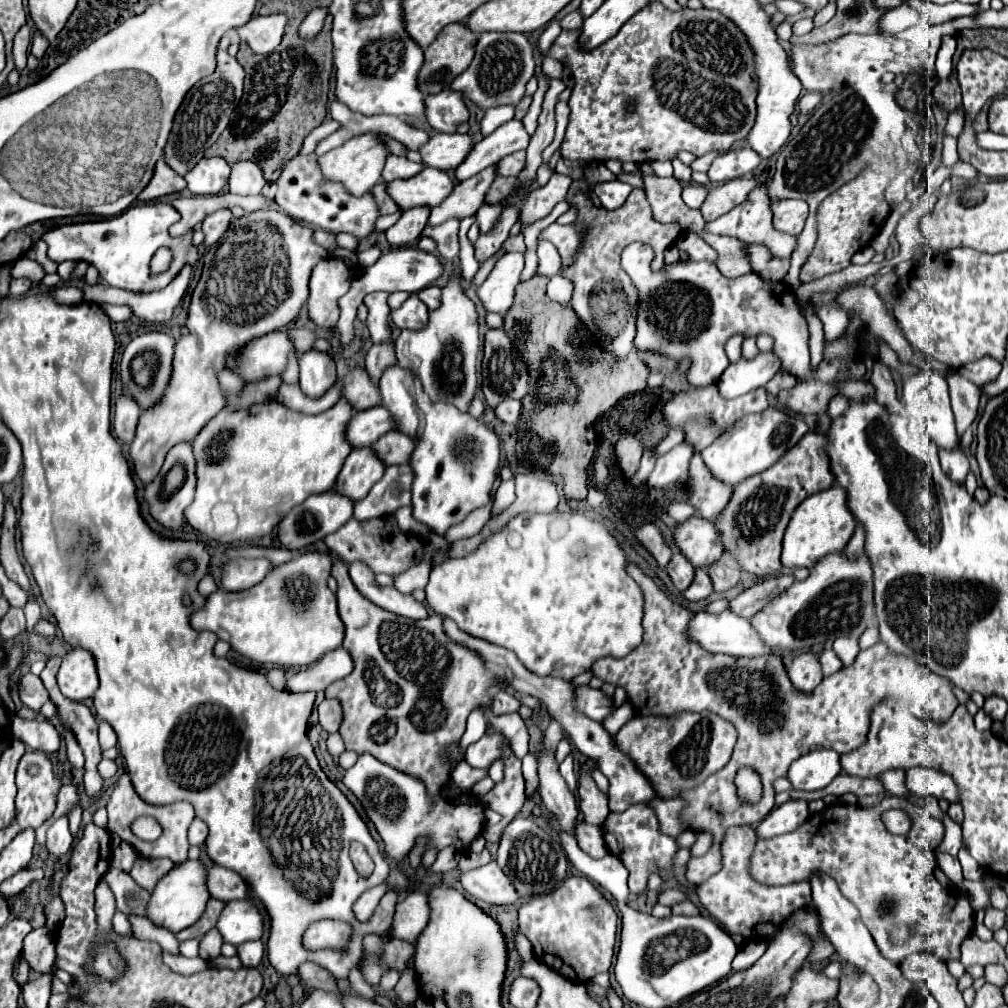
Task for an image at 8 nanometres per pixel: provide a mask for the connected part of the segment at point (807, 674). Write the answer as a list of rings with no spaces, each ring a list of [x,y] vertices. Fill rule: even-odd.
[[[812,652],[798,654],[792,662],[792,666],[788,668],[788,678],[792,680],[792,684],[798,690],[812,692],[824,678],[820,664],[816,662],[816,654],[812,654]]]

